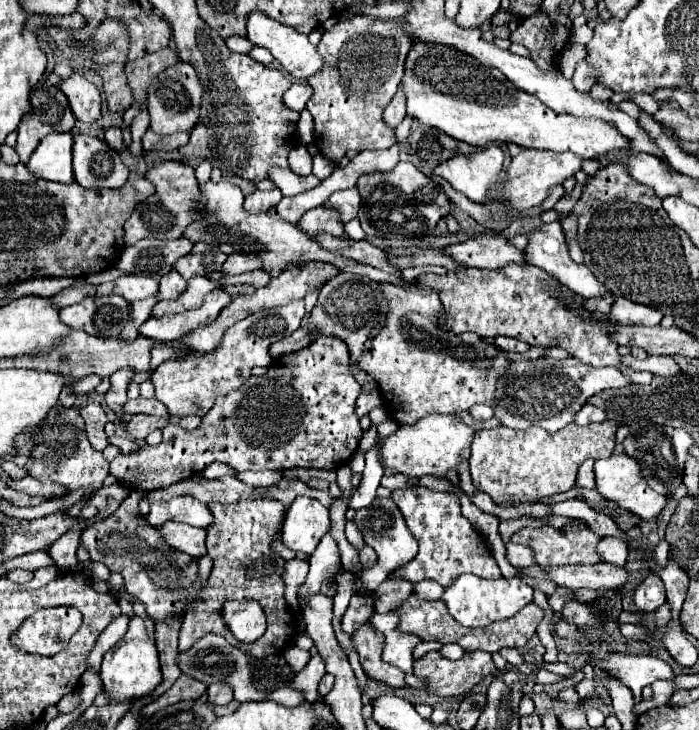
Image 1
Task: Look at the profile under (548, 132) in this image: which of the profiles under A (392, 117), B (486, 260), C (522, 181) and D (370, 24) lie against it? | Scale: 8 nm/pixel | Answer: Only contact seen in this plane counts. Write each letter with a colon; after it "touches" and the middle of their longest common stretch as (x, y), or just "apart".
A: touches (405, 96)
B: apart
C: touches (554, 151)
D: touches (405, 60)

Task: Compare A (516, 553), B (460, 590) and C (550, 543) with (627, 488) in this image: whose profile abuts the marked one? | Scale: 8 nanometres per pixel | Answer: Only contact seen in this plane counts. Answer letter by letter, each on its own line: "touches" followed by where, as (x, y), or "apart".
A: apart
B: apart
C: apart

